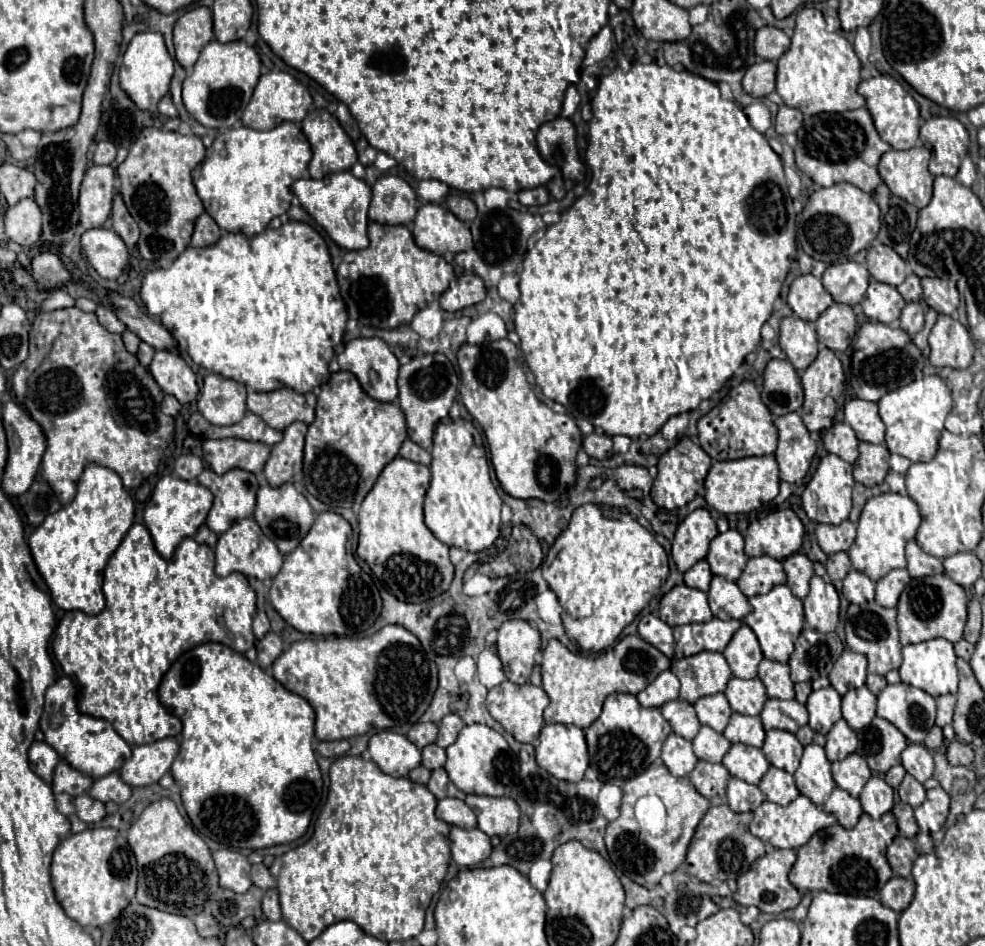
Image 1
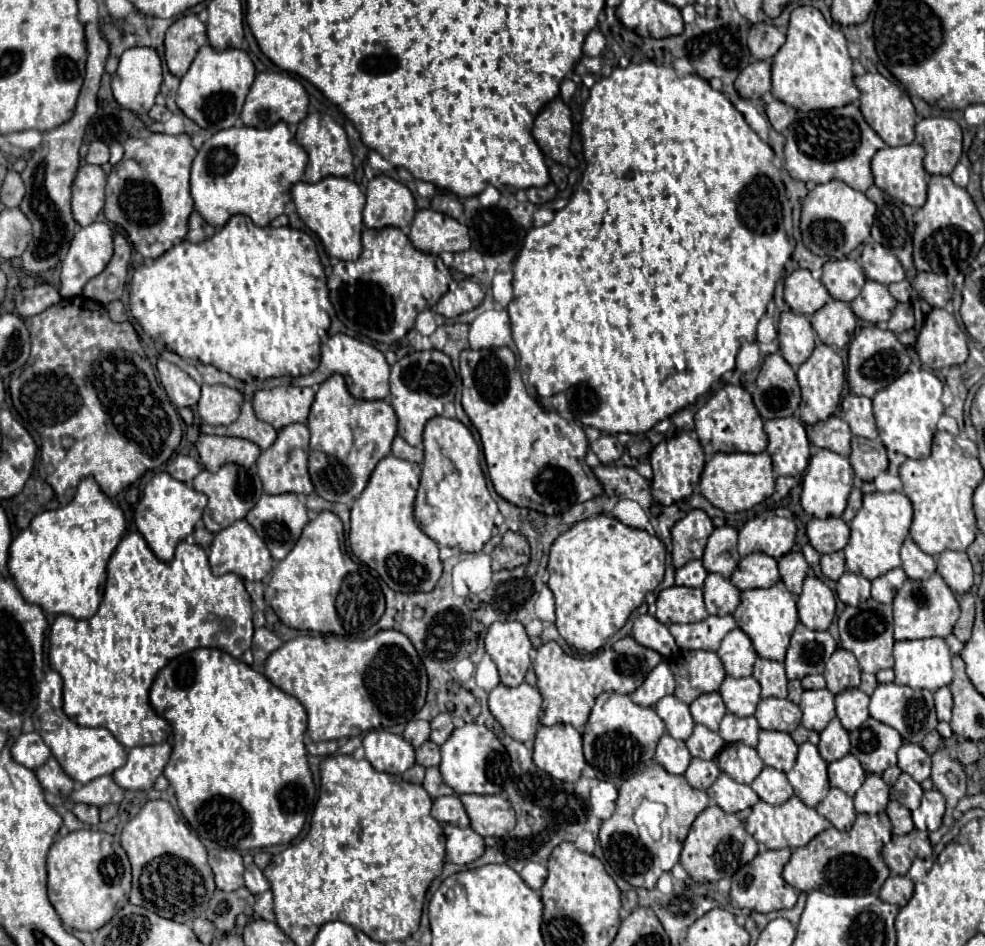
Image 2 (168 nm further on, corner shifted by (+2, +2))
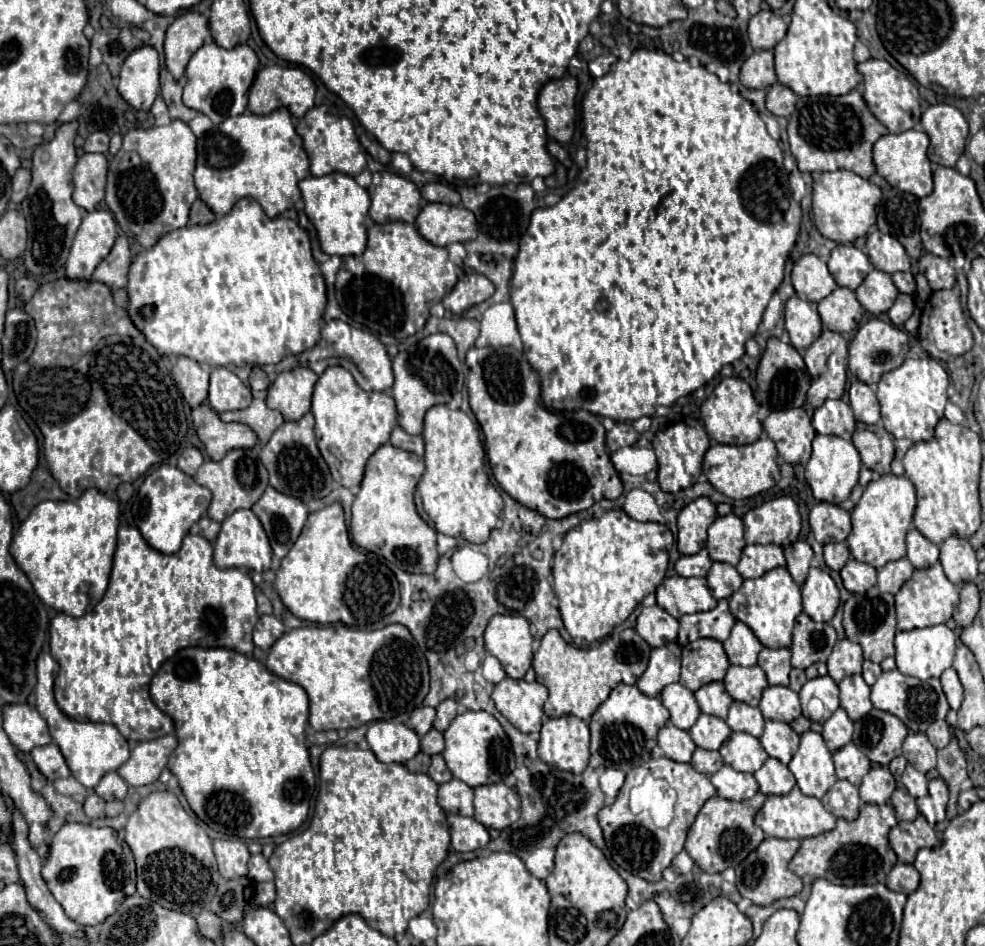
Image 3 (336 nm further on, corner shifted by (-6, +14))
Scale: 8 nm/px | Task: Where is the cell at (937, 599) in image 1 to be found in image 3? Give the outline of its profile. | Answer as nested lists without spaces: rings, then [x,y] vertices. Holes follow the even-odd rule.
[[[934,563],[928,569],[916,569],[912,577],[896,593],[896,621],[900,631],[910,631],[916,627],[930,627],[946,623],[952,617],[954,607],[958,605],[958,587],[950,583],[942,571],[940,563]]]

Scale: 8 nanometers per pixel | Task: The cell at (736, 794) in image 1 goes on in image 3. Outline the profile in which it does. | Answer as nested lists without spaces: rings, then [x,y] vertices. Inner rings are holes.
[[[724,765],[720,771],[712,773],[710,781],[716,787],[716,793],[730,801],[744,801],[758,793],[758,783],[754,775],[740,773],[730,765]]]

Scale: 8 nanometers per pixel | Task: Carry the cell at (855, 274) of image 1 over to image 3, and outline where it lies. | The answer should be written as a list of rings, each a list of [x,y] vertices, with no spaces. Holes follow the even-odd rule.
[[[836,245],[832,249],[828,269],[840,287],[856,289],[864,277],[870,273],[872,263],[866,253],[854,245]]]

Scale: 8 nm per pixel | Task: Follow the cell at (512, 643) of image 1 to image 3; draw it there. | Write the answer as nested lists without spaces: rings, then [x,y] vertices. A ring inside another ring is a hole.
[[[494,615],[488,621],[488,627],[484,631],[484,647],[490,655],[494,655],[500,665],[504,667],[506,675],[512,679],[524,679],[524,673],[532,665],[532,635],[530,635],[530,623],[524,617],[518,615]]]

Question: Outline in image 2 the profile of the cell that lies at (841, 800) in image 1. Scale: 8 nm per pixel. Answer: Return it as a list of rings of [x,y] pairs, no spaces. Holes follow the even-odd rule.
[[[830,789],[826,799],[816,807],[820,815],[824,815],[836,829],[848,831],[856,819],[856,811],[852,805],[852,797],[848,797],[840,789]]]

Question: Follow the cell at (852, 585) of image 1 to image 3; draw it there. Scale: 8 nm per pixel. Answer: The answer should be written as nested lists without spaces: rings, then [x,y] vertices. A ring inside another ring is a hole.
[[[850,559],[840,571],[840,575],[842,575],[844,587],[850,593],[866,593],[870,587],[876,585],[876,569],[856,559]]]

